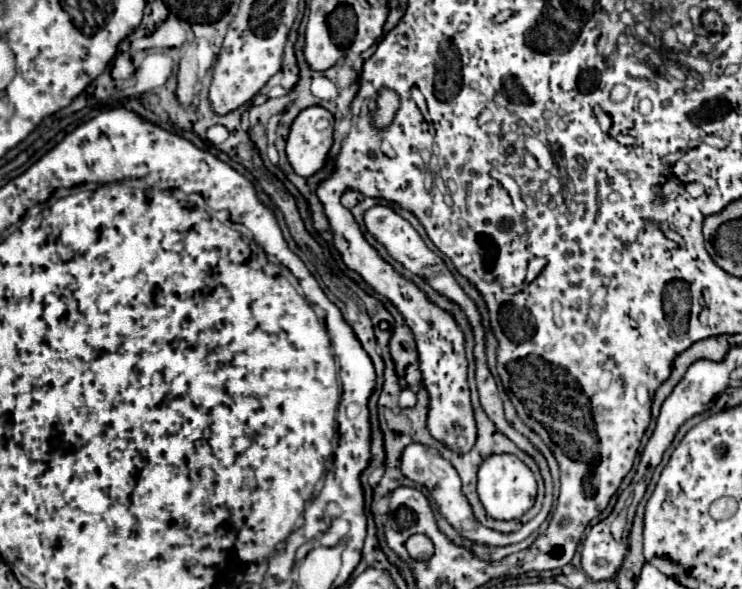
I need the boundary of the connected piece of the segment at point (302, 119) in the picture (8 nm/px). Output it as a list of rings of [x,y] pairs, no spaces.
[[[324,107],[304,109],[290,127],[286,155],[294,171],[302,177],[318,173],[334,143],[334,115]]]

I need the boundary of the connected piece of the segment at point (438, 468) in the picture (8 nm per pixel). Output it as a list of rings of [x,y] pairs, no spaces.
[[[412,443],[412,445],[408,445],[408,447],[404,449],[404,453],[402,453],[402,473],[404,473],[408,479],[424,485],[424,487],[430,491],[430,495],[434,497],[440,513],[452,523],[452,527],[458,529],[464,537],[468,537],[468,539],[472,539],[472,541],[476,541],[476,543],[492,545],[492,547],[502,547],[502,545],[518,543],[518,541],[526,539],[530,533],[534,533],[536,529],[546,521],[546,515],[536,515],[532,521],[528,521],[526,525],[522,525],[518,531],[512,531],[512,533],[500,533],[500,531],[494,531],[494,529],[484,527],[482,523],[476,521],[476,517],[474,517],[474,513],[472,513],[472,507],[470,507],[468,499],[466,499],[464,493],[462,493],[462,479],[460,479],[458,471],[456,471],[456,469],[452,467],[452,463],[446,461],[444,457],[440,457],[440,455],[436,455],[436,453],[430,453],[428,447],[422,445],[422,443]]]

